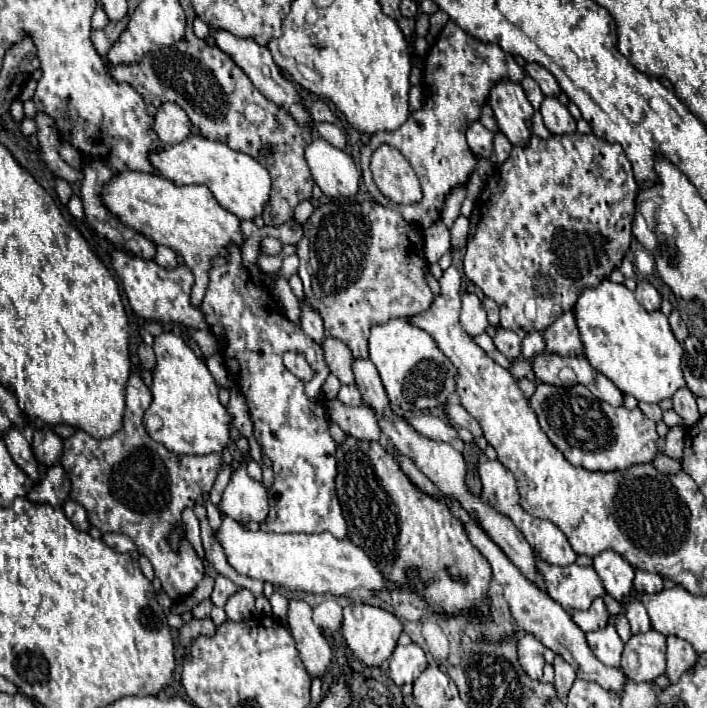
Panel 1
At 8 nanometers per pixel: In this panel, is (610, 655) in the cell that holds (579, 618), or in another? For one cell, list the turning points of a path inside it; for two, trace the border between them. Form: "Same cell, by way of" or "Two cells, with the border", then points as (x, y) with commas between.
Two cells, with the border (586, 634), (598, 631), (598, 629), (605, 629), (606, 625), (608, 625), (608, 623), (612, 621)

